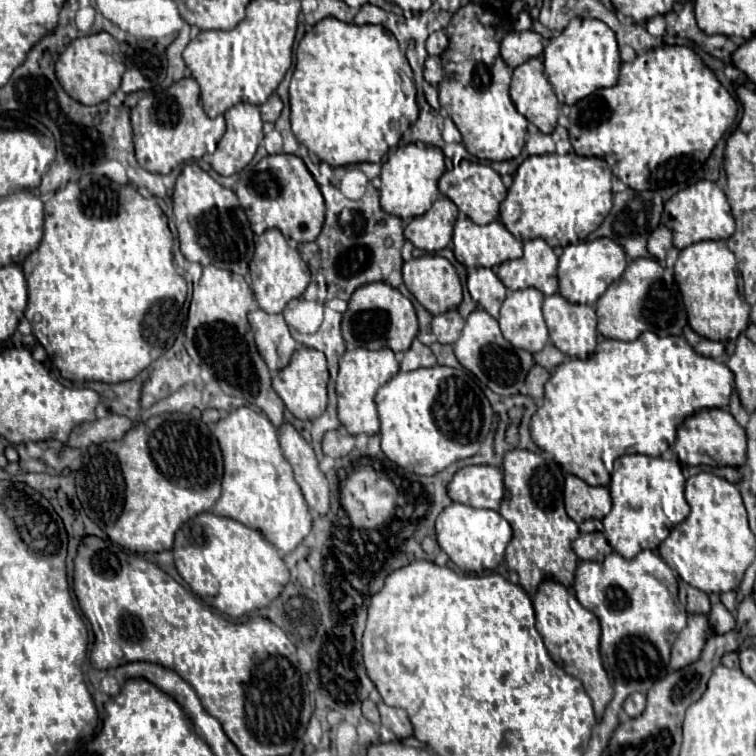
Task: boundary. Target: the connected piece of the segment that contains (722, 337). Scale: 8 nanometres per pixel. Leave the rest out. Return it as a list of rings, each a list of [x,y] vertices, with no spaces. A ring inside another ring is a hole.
[[[705,240],[681,250],[675,262],[675,280],[679,284],[689,326],[715,342],[737,340],[737,336],[749,326],[749,304],[739,290],[739,274],[735,254],[725,242]]]

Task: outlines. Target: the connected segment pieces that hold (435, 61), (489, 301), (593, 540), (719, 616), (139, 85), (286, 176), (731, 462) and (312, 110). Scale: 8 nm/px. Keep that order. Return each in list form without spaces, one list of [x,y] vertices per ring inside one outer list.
[[[429,56],[425,60],[425,80],[431,84],[431,86],[439,86],[441,84],[441,78],[443,78],[443,70],[441,70],[441,60],[439,56]]]
[[[475,268],[469,272],[467,278],[467,290],[471,298],[493,318],[499,318],[499,306],[505,300],[507,288],[503,282],[495,276],[491,268]]]
[[[593,532],[593,534],[579,534],[579,538],[573,542],[573,552],[577,554],[579,560],[599,562],[603,556],[611,552],[611,548],[605,542],[602,532]]]
[[[715,604],[709,614],[709,624],[713,626],[713,630],[717,634],[725,634],[735,628],[735,618],[727,612],[727,608],[723,604]]]
[[[129,68],[123,76],[123,82],[121,82],[121,90],[125,94],[131,94],[131,92],[139,92],[139,90],[149,90],[151,84],[149,80],[144,76],[141,70],[137,68]]]
[[[277,154],[263,158],[255,168],[245,168],[239,176],[235,190],[255,234],[263,234],[269,228],[281,230],[295,242],[311,242],[323,228],[325,202],[323,194],[313,180],[311,172],[301,158],[293,154]]]
[[[721,408],[701,410],[697,414],[689,416],[679,426],[677,440],[675,440],[672,450],[673,454],[679,458],[679,462],[685,462],[691,466],[733,466],[733,468],[739,468],[747,460],[747,434],[727,410],[721,410]]]
[[[325,18],[309,30],[295,52],[295,72],[291,78],[291,130],[311,154],[329,166],[347,166],[361,162],[381,162],[391,146],[397,146],[411,120],[419,116],[415,92],[403,92],[403,76],[413,80],[405,54],[399,50],[395,36],[383,26],[357,26],[337,18]]]

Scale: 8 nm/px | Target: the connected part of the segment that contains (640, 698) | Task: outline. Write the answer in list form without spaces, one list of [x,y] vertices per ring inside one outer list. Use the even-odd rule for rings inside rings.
[[[639,692],[631,694],[631,696],[625,700],[623,710],[625,710],[625,712],[627,712],[627,716],[631,716],[631,718],[641,716],[641,714],[643,714],[643,710],[645,710],[645,694],[639,694]]]

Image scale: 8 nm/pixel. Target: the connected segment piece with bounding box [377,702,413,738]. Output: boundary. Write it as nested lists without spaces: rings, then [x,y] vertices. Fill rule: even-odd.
[[[379,702],[377,708],[379,708],[379,714],[381,714],[383,726],[391,728],[399,738],[405,738],[405,736],[411,736],[413,734],[413,726],[411,726],[405,710],[387,706],[385,702]]]

